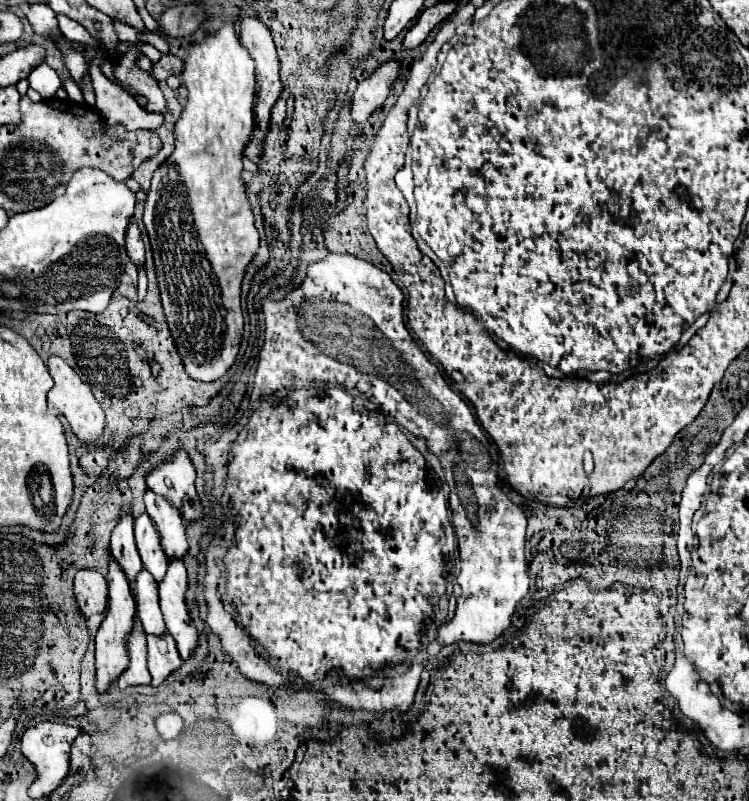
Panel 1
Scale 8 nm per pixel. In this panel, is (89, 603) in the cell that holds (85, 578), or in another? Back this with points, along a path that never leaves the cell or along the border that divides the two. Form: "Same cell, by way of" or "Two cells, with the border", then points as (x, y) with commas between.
Same cell, by way of (94, 591)

